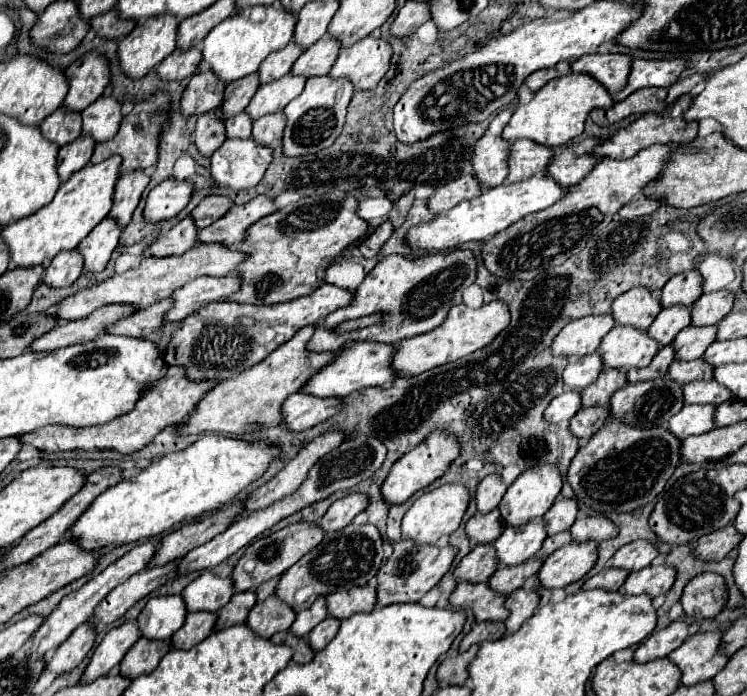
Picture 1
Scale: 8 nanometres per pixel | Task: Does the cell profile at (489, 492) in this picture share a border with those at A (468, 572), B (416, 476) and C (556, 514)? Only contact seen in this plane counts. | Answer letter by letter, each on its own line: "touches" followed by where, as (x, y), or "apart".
A: apart
B: apart
C: apart

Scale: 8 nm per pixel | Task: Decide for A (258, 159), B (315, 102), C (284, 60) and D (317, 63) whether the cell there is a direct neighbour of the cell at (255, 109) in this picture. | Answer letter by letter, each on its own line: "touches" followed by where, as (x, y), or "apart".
A: apart
B: touches (296, 96)
C: touches (276, 79)
D: touches (298, 75)

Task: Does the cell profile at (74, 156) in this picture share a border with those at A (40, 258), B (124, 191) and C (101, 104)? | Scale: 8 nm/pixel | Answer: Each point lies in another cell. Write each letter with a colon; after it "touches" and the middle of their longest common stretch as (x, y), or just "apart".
A: touches (75, 172)
B: apart
C: touches (89, 136)

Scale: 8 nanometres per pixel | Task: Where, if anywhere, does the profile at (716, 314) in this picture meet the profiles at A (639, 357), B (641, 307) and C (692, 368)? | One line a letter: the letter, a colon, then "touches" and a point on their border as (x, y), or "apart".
A: apart
B: apart
C: apart

